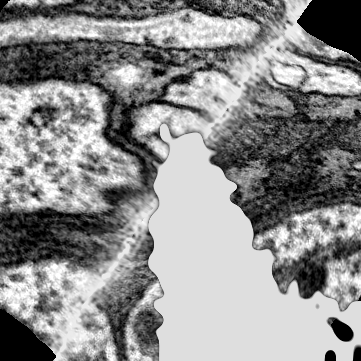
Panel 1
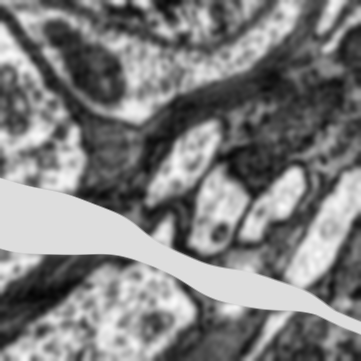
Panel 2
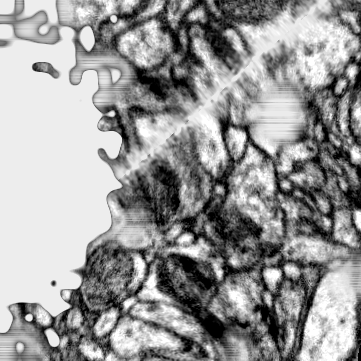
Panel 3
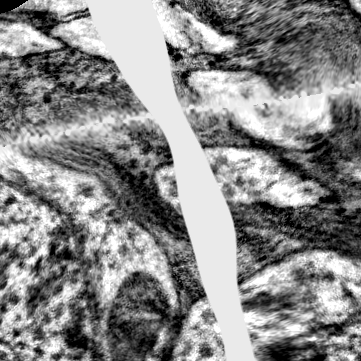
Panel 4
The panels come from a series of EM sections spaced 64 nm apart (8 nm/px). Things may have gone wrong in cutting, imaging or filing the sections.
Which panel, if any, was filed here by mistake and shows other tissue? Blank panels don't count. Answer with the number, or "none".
3

